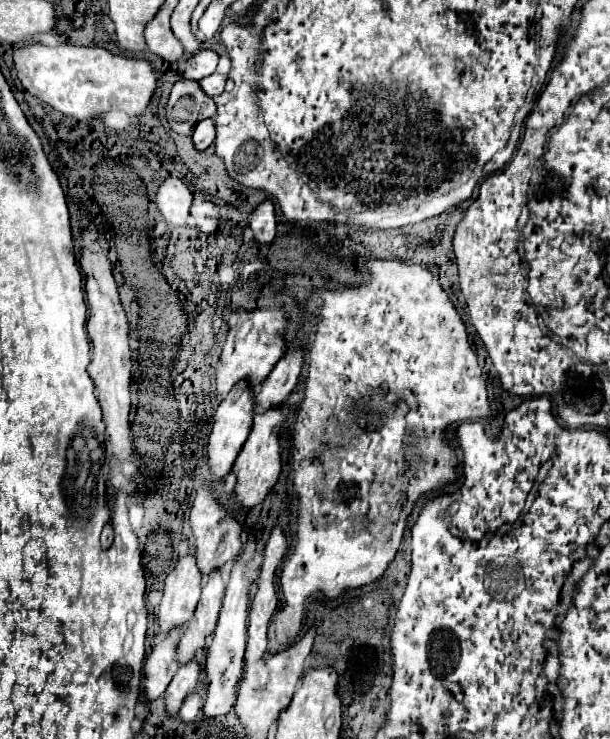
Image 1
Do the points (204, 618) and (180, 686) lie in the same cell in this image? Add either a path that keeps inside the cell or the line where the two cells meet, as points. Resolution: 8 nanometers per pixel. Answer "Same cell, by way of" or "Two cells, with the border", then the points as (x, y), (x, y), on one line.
Two cells, with the border (180, 664), (185, 664), (189, 661), (192, 661), (196, 657), (196, 654), (203, 652)

